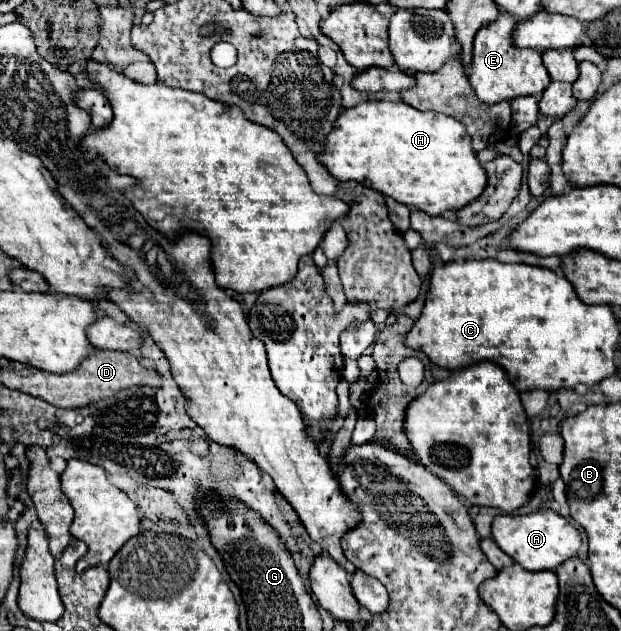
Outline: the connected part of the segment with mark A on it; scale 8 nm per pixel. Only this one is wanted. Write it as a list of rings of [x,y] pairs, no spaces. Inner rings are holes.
[[[533,511],[527,515],[499,515],[493,521],[495,543],[513,557],[527,571],[555,571],[563,561],[577,555],[581,547],[581,533],[563,515],[555,511]]]

